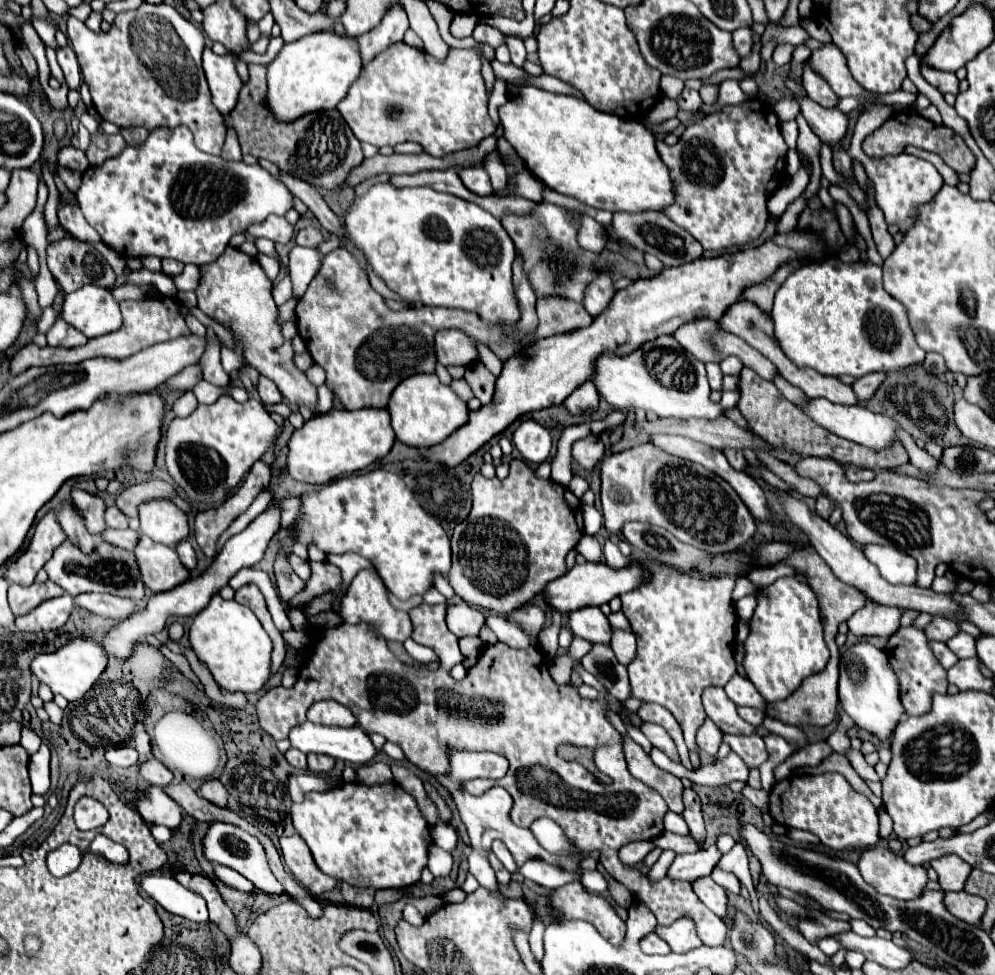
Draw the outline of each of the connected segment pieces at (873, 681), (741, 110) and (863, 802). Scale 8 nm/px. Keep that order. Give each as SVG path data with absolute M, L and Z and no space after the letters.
M869 643L853 645L843 653L839 663L839 701L853 723L879 741L889 741L893 737L897 723L905 713L899 697L899 679L891 669L887 655Z
M755 97L741 105L725 105L719 111L691 123L675 145L665 145L659 139L657 151L663 163L669 167L671 179L677 187L675 203L663 213L685 231L689 231L703 245L703 249L719 251L727 247L741 247L755 241L763 233L769 219L765 203L771 193L785 181L785 157L789 151L779 131L779 119L767 101Z
M841 773L793 775L777 781L769 795L769 813L775 823L803 829L819 837L833 851L865 851L879 841L879 817L875 805L857 793Z

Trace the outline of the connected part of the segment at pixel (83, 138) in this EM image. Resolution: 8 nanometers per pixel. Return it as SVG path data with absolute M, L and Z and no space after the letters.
M79 125L79 129L73 133L71 145L77 147L77 149L81 149L81 151L85 151L89 147L89 133L87 133L87 129L83 125Z

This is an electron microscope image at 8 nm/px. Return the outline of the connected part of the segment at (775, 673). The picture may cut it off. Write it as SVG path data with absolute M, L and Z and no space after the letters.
M781 577L775 583L757 589L757 607L751 621L751 633L745 641L745 673L767 703L787 699L805 677L825 669L829 649L823 639L819 603L813 589L797 577Z

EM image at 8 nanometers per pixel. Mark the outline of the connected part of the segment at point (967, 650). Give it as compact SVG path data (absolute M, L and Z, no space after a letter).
M957 633L955 637L951 637L947 643L945 643L959 659L967 659L967 657L975 657L977 651L975 651L975 637L967 635L967 633Z

